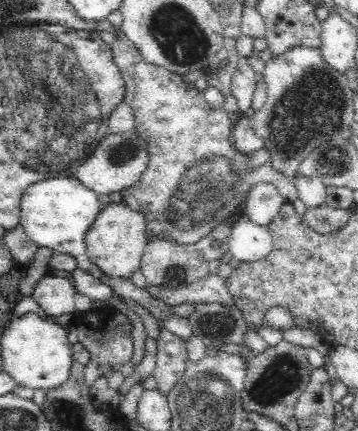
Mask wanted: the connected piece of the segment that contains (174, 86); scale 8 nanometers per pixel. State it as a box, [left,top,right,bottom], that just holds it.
[111,31,298,245]

